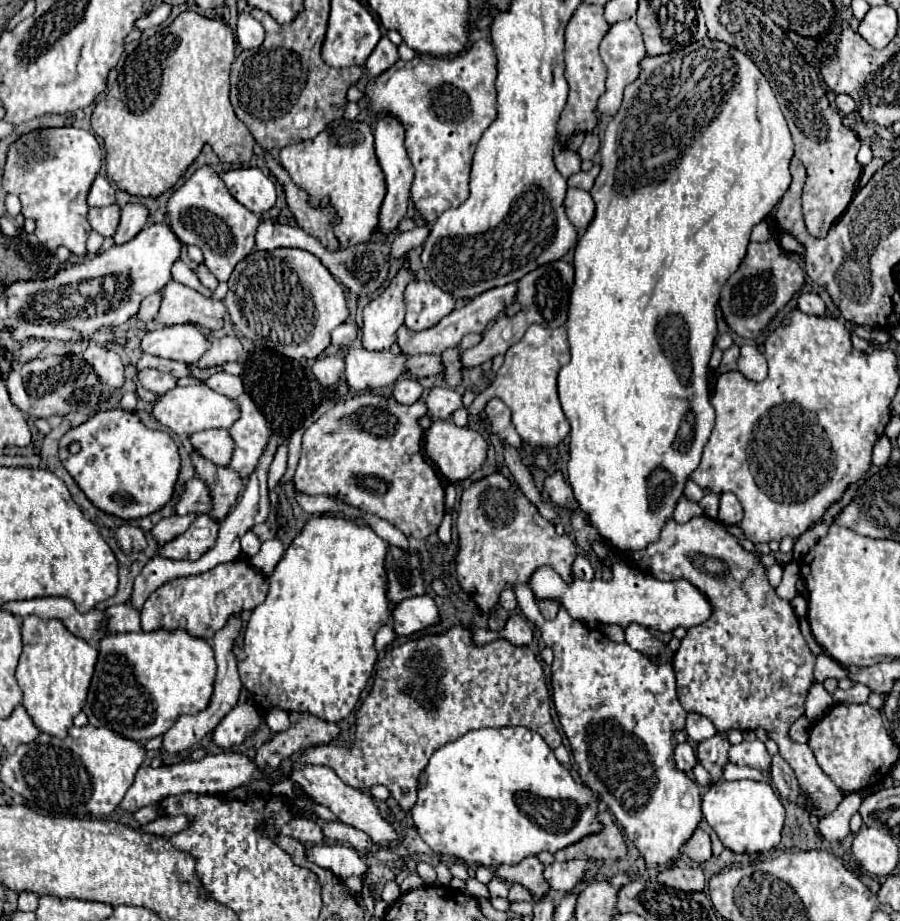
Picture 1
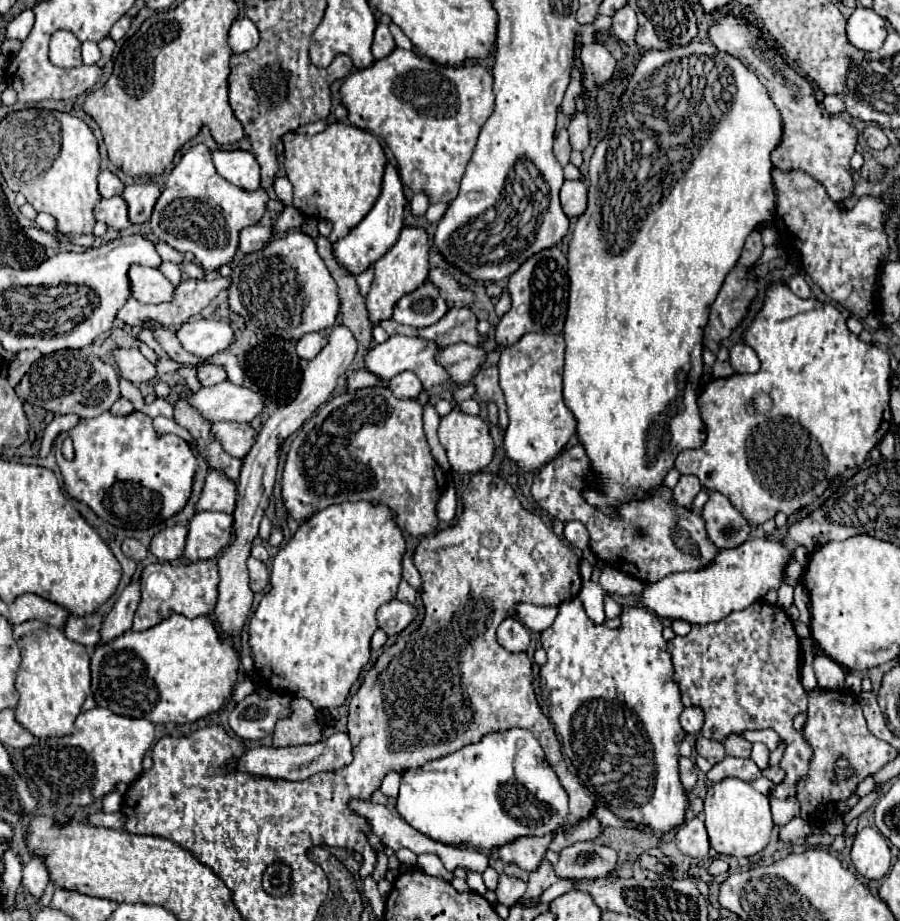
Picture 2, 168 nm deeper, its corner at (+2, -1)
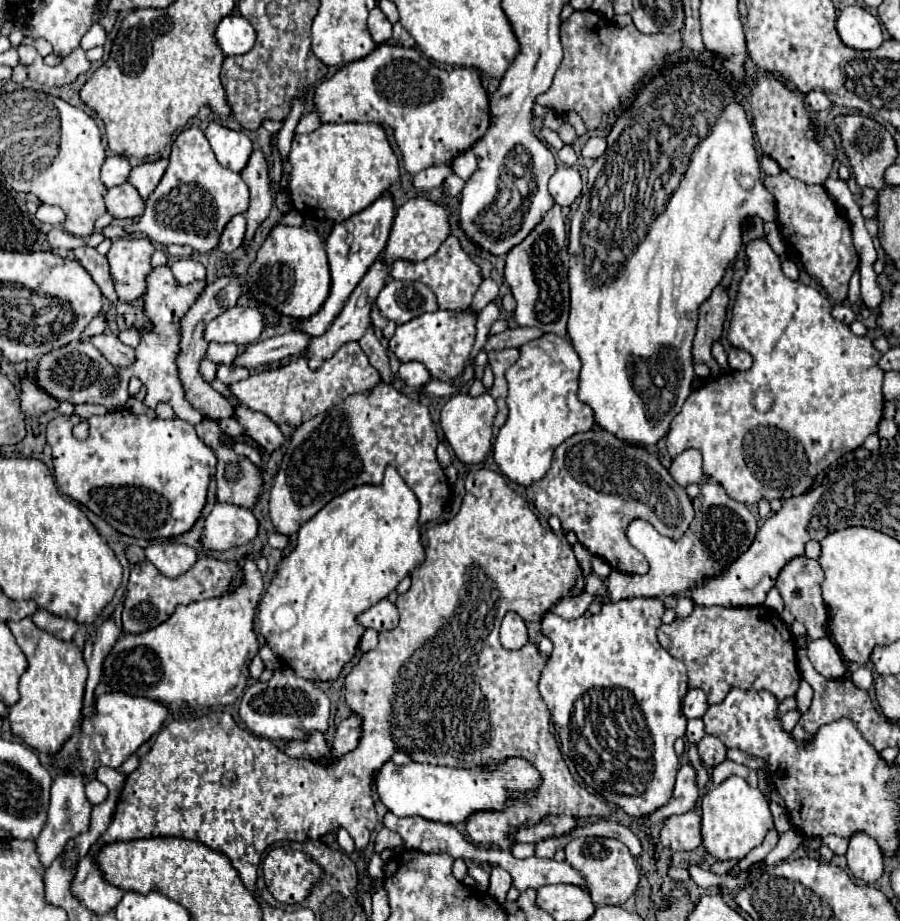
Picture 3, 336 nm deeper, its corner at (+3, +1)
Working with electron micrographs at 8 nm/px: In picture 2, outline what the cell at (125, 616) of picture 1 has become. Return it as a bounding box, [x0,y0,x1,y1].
[65,613,103,649]

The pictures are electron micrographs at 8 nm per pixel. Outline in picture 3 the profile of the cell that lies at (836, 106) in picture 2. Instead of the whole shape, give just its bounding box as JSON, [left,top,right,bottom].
[804,91,830,111]

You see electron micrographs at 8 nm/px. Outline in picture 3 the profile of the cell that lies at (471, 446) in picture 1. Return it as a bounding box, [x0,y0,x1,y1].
[440,393,498,465]

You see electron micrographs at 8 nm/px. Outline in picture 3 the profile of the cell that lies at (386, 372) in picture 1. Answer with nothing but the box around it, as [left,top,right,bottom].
[390,307,478,383]

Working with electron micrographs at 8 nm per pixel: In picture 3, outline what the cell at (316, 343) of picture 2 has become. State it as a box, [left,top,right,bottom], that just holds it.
[232,331,310,369]

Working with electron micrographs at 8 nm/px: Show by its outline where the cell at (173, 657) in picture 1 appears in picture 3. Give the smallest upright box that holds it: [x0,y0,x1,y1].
[104,559,263,711]

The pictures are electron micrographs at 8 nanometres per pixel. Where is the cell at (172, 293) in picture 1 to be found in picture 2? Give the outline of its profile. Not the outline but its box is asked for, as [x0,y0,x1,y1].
[131,267,175,303]

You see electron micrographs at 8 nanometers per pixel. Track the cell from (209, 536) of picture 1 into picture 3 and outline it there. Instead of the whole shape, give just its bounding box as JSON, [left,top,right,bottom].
[202,503,258,551]

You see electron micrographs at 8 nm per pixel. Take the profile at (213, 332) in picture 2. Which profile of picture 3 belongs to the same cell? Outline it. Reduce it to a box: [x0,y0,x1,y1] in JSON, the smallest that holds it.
[206,305,264,345]

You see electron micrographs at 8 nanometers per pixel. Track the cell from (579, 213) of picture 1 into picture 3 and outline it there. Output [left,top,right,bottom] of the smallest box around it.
[548,165,582,205]

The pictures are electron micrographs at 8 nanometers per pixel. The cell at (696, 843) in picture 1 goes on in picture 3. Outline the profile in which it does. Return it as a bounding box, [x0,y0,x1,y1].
[660,811,702,851]

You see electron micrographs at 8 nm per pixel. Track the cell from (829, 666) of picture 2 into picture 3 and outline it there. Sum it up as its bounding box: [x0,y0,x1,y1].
[808,637,846,677]

